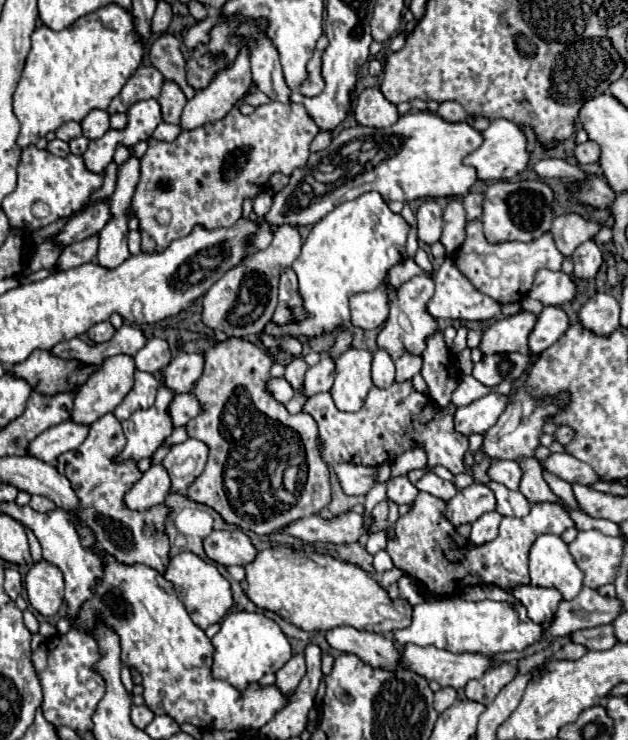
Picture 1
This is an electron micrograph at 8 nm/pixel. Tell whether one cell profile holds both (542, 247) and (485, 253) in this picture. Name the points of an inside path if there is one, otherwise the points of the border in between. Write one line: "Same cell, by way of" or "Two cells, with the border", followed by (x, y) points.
Same cell, by way of (513, 250)

